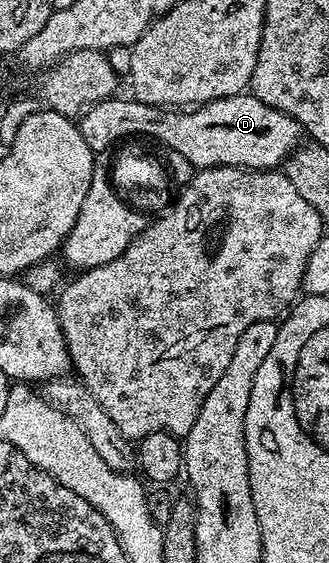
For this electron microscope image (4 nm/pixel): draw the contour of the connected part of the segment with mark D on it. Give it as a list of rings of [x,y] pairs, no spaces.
[[[250,94],[217,98],[186,110],[146,104],[134,98],[119,99],[97,102],[78,117],[81,138],[85,138],[96,154],[102,154],[106,148],[114,149],[128,138],[152,136],[177,155],[184,156],[195,170],[217,166],[275,170],[295,151],[301,140],[299,123],[293,117],[273,110],[273,106],[265,106],[265,102]]]

